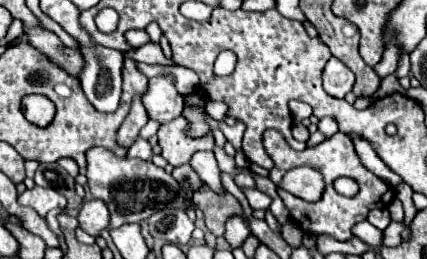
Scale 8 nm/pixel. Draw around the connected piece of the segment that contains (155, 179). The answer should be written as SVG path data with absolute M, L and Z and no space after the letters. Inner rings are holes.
M92 146L92 150L88 150L86 154L86 160L88 160L88 174L86 174L88 188L92 196L104 200L110 210L108 230L150 218L156 210L162 210L166 206L176 206L176 208L180 206L182 210L186 210L188 206L184 190L180 190L180 184L150 160L144 162L128 156L118 158L116 154L110 154L110 150L104 150L100 146Z

